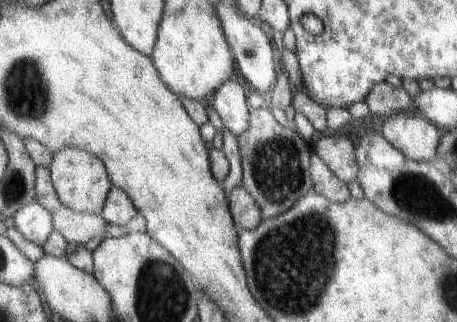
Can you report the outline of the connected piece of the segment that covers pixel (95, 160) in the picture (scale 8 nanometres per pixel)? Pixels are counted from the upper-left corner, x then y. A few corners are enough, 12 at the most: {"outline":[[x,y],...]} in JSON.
{"outline":[[55,153],[51,171],[65,205],[103,215],[115,184],[100,156]]}

